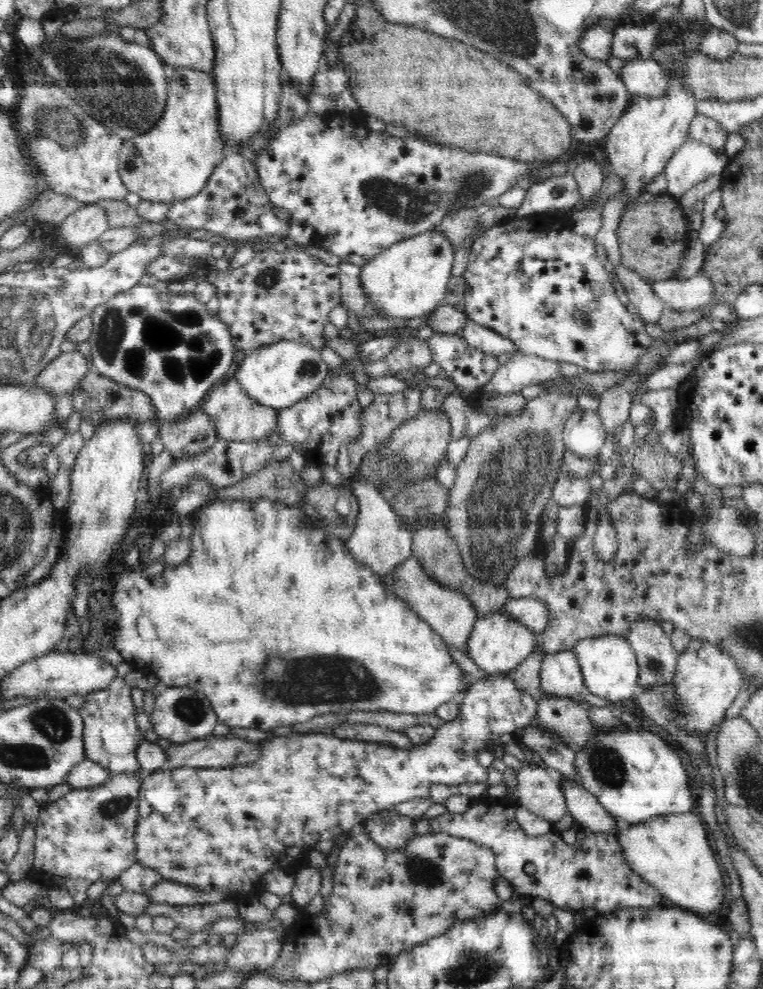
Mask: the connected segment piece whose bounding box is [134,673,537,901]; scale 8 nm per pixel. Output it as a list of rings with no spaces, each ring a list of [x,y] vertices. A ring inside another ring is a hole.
[[[498,673],[497,675],[488,675],[478,677],[466,690],[460,703],[460,712],[458,718],[452,722],[446,723],[435,732],[434,738],[431,738],[426,744],[420,744],[414,748],[404,749],[396,748],[382,743],[367,743],[357,740],[344,740],[334,735],[326,733],[292,733],[283,736],[267,738],[261,742],[260,758],[246,764],[245,767],[198,767],[198,768],[166,768],[150,772],[146,780],[142,782],[142,788],[139,794],[139,820],[136,826],[134,841],[136,844],[136,861],[142,866],[154,868],[154,871],[160,873],[161,880],[174,881],[194,889],[205,891],[208,887],[226,891],[226,893],[235,893],[236,901],[244,898],[257,896],[264,891],[262,875],[268,871],[277,870],[282,873],[296,874],[302,867],[308,865],[308,853],[314,850],[314,844],[320,840],[334,840],[340,834],[350,831],[354,824],[362,823],[370,814],[395,808],[398,804],[408,802],[412,798],[430,797],[430,786],[434,784],[444,784],[445,786],[458,787],[460,784],[476,784],[485,782],[488,779],[488,772],[480,765],[476,758],[478,750],[488,750],[498,744],[501,734],[514,733],[518,728],[533,724],[535,720],[537,702],[532,695],[518,689],[516,681],[512,679],[510,673]]]

